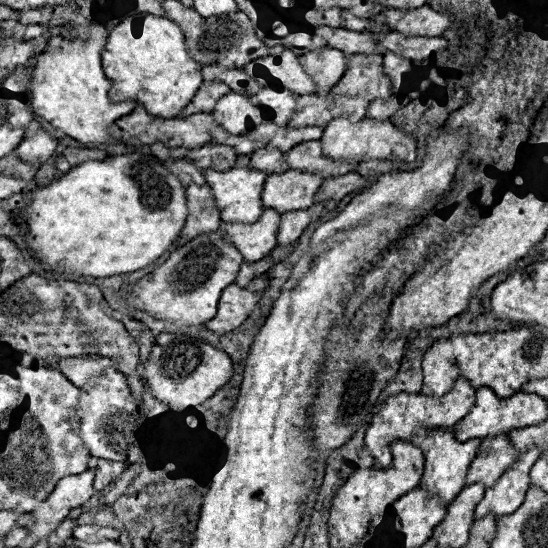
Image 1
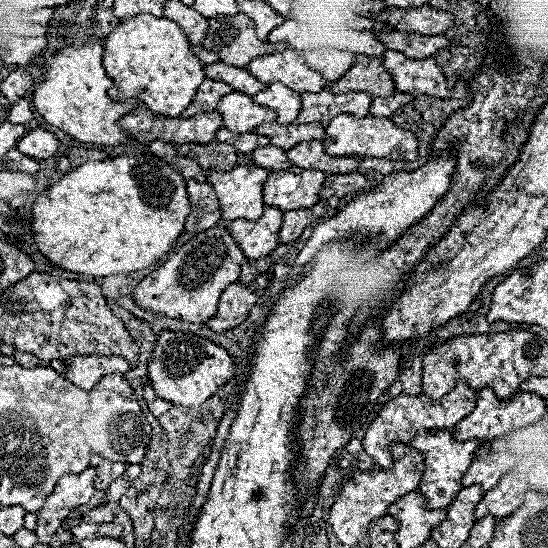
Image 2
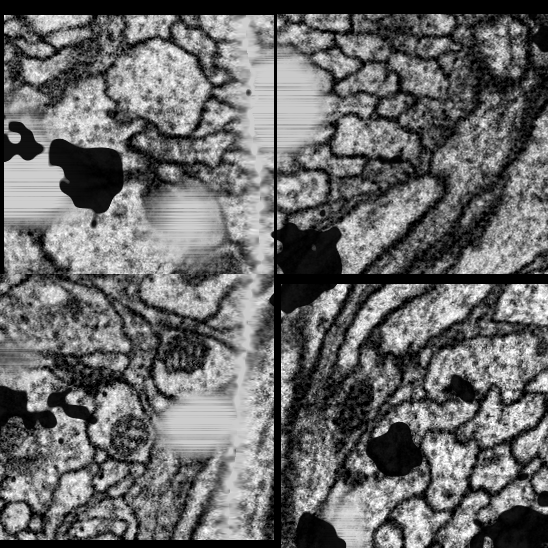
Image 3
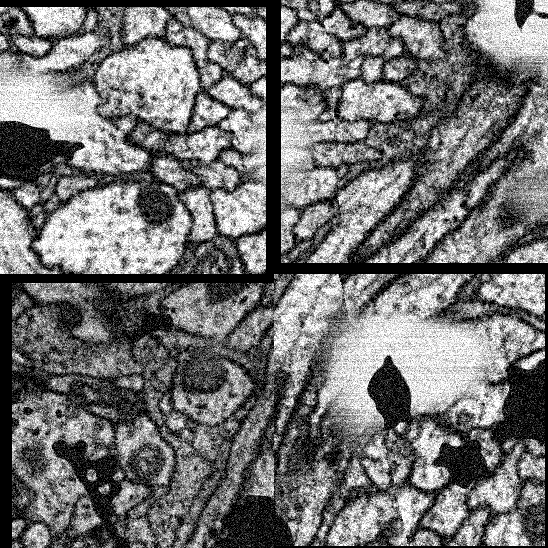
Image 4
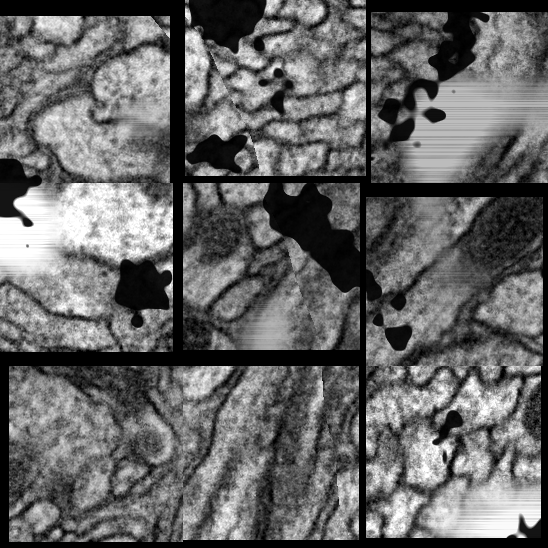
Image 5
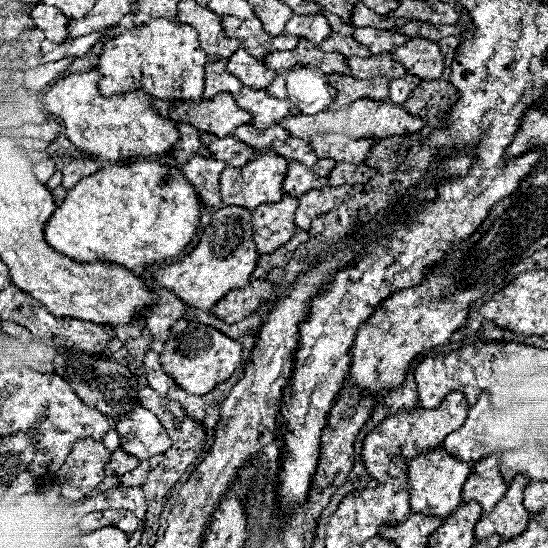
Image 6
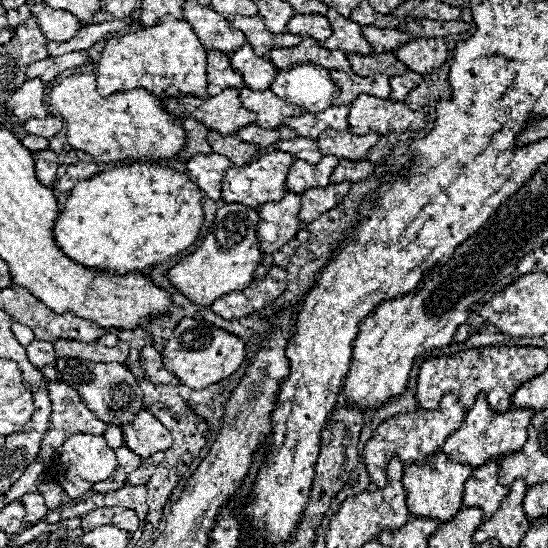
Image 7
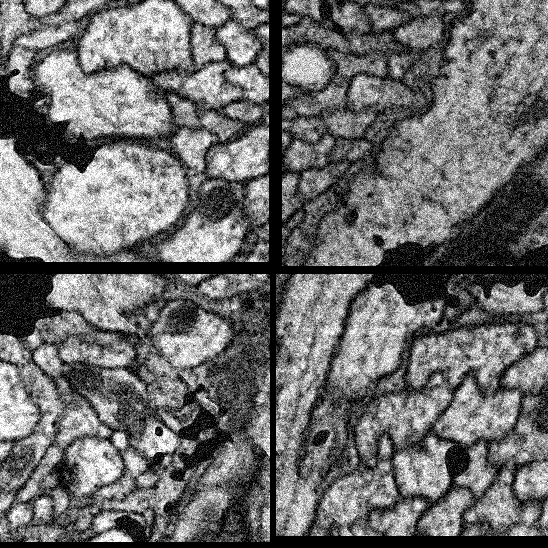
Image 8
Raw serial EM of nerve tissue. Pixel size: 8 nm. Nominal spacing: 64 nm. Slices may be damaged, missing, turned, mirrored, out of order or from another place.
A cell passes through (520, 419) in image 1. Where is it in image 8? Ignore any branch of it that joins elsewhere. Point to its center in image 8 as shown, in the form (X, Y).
(472, 417)

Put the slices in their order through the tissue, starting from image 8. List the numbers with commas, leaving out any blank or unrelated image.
8, 7, 6, 5, 4, 3, 2, 1

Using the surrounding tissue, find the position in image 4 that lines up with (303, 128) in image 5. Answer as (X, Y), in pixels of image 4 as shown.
(316, 152)

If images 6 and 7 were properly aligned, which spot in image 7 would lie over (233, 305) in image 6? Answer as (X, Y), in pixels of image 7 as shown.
(233, 305)

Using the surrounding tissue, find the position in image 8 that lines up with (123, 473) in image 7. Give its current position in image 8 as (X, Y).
(129, 477)

